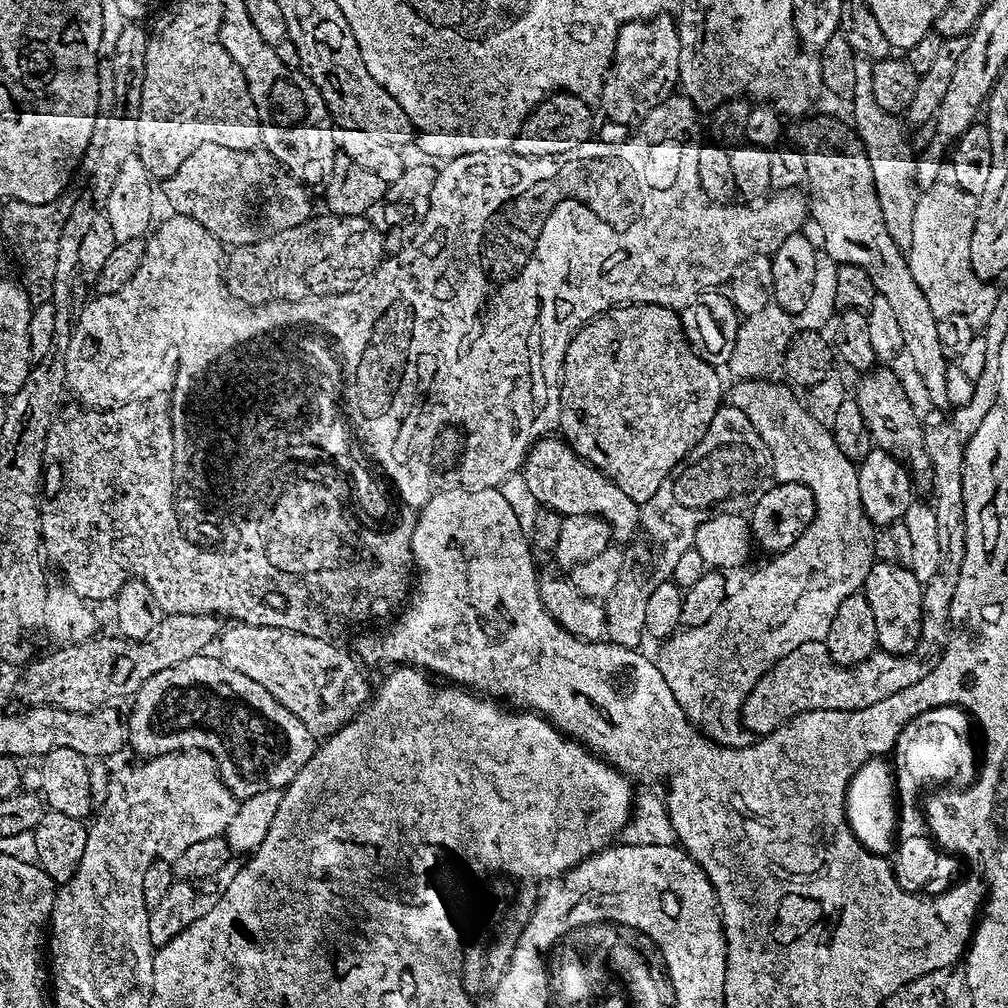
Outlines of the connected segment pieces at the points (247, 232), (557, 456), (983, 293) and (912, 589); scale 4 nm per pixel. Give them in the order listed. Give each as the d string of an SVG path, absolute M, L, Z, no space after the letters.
M203 144L163 184L164 196L172 207L171 211L177 216L188 216L198 222L224 246L257 244L274 234L282 234L282 230L290 230L290 226L311 220L314 215L309 185L293 176L279 158L267 150L230 150L230 146Z
M549 434L533 445L526 461L528 482L537 501L545 509L552 509L561 516L594 514L602 517L612 528L613 537L628 542L641 531L640 505L626 498L615 482L605 472L599 472L588 460L576 453L568 441L556 434Z
M946 180L925 187L917 195L912 244L906 255L911 274L937 319L970 315L972 325L983 328L994 310L999 291L995 285L981 280L970 262L970 239L977 221L978 200L979 197Z
M873 563L870 574L866 574L862 591L874 614L879 651L895 656L910 656L916 651L922 634L923 590L924 585L918 582L918 578L914 578L911 568L903 564Z

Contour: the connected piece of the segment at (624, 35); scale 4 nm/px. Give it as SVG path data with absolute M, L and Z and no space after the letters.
M672 18L623 24L616 39L612 66L598 97L598 108L608 120L639 122L669 96L680 83L680 29Z

